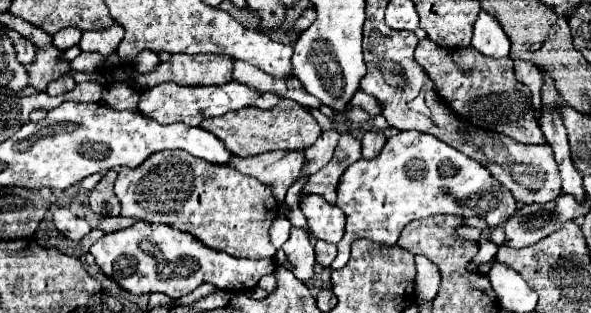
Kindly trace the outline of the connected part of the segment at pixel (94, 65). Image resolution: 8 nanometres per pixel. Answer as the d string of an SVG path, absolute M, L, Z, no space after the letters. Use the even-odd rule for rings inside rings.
M80 53L72 63L72 73L94 73L96 69L102 69L104 57L100 53Z

